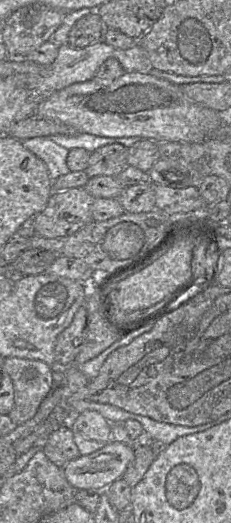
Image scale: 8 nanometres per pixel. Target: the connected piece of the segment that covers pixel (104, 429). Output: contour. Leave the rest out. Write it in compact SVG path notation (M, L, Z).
M97 411L80 413L71 430L81 455L91 454L111 441L111 423Z

